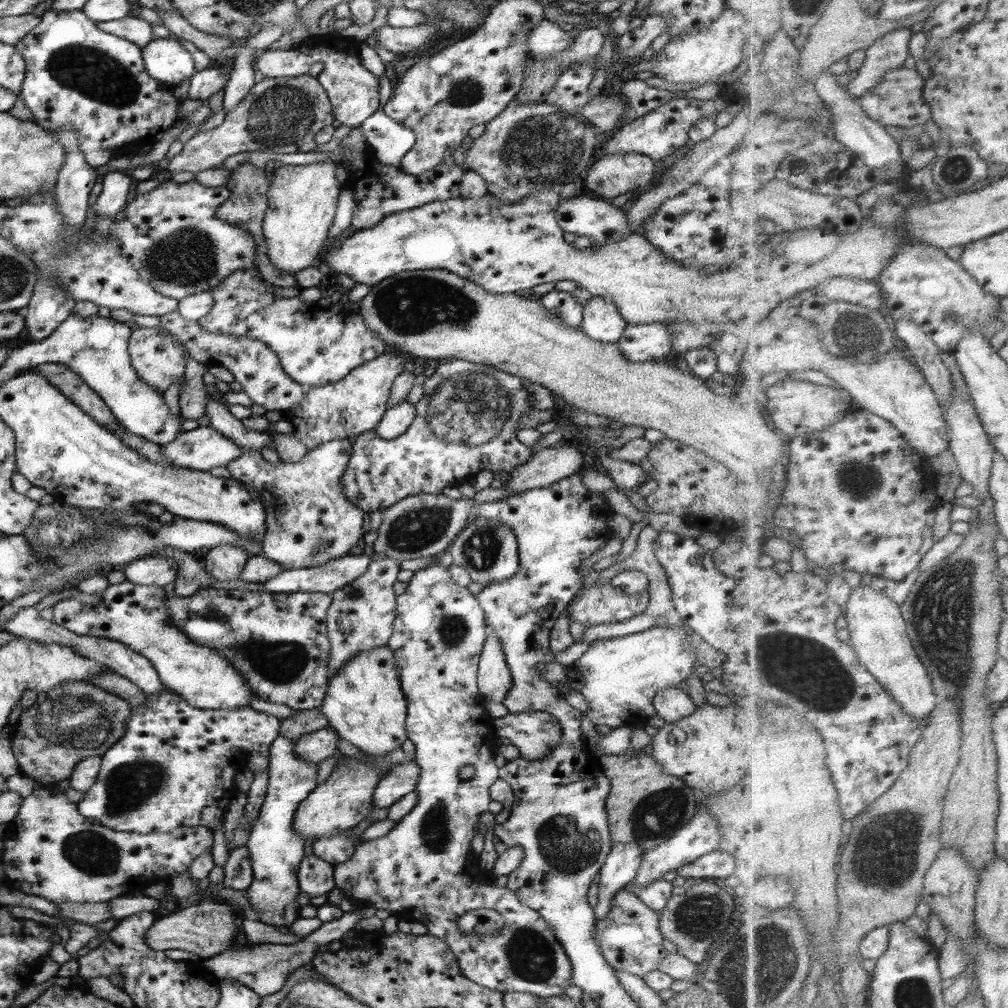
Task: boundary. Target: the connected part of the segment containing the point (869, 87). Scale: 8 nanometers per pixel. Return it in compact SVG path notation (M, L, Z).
M900 28L876 41L876 44L868 49L868 58L858 71L858 76L848 85L850 94L860 98L878 87L880 81L884 81L886 73L904 67L904 62L910 56L912 38L912 28Z

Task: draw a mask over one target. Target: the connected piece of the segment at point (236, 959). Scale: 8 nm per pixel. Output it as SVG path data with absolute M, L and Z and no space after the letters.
M357 905L354 910L345 912L336 920L323 922L323 925L318 930L304 937L298 943L260 943L260 946L254 946L253 948L248 946L238 950L228 948L210 958L203 959L203 966L221 980L232 980L232 982L240 982L240 984L250 987L260 998L272 996L272 994L282 990L282 986L286 984L286 980L292 972L300 967L310 965L312 958L319 952L318 948L320 946L332 945L335 940L344 939L344 934L352 931L356 924L358 926L361 919L359 905Z

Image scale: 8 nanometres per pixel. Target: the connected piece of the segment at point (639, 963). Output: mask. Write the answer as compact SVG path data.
M623 887L612 898L612 908L608 914L596 922L596 939L606 962L620 972L644 978L646 973L658 969L660 959L668 953L662 946L664 936L660 932L660 916L648 908L628 887Z

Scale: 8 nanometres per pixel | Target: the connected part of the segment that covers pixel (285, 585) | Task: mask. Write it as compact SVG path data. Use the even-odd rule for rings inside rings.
M361 553L359 555L346 555L342 558L328 560L322 566L316 568L298 568L284 570L269 581L260 583L262 592L321 592L331 594L334 590L346 586L348 582L360 578L364 574L370 556Z

